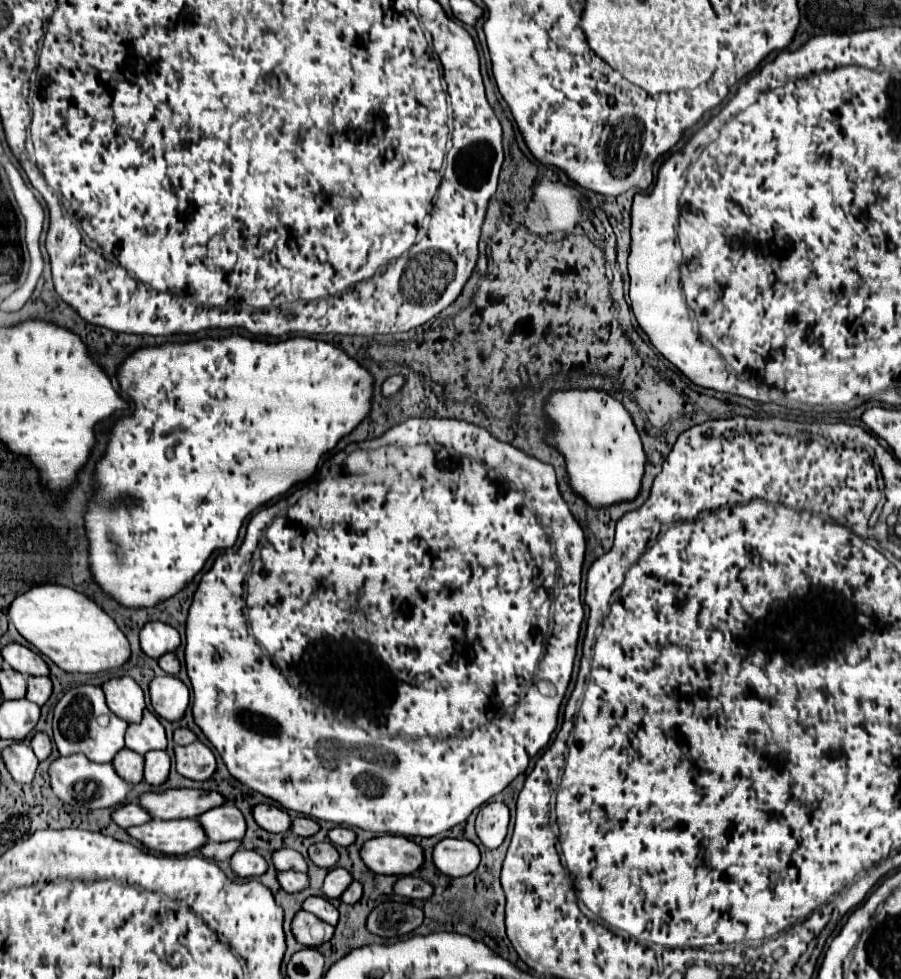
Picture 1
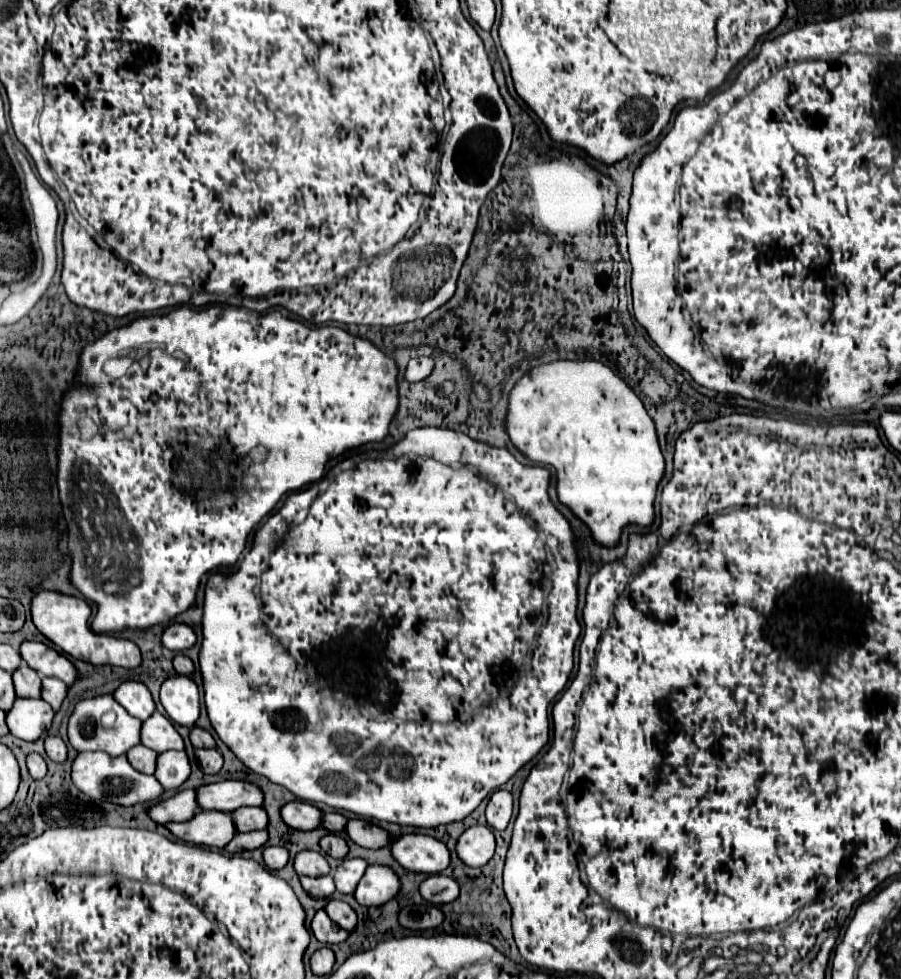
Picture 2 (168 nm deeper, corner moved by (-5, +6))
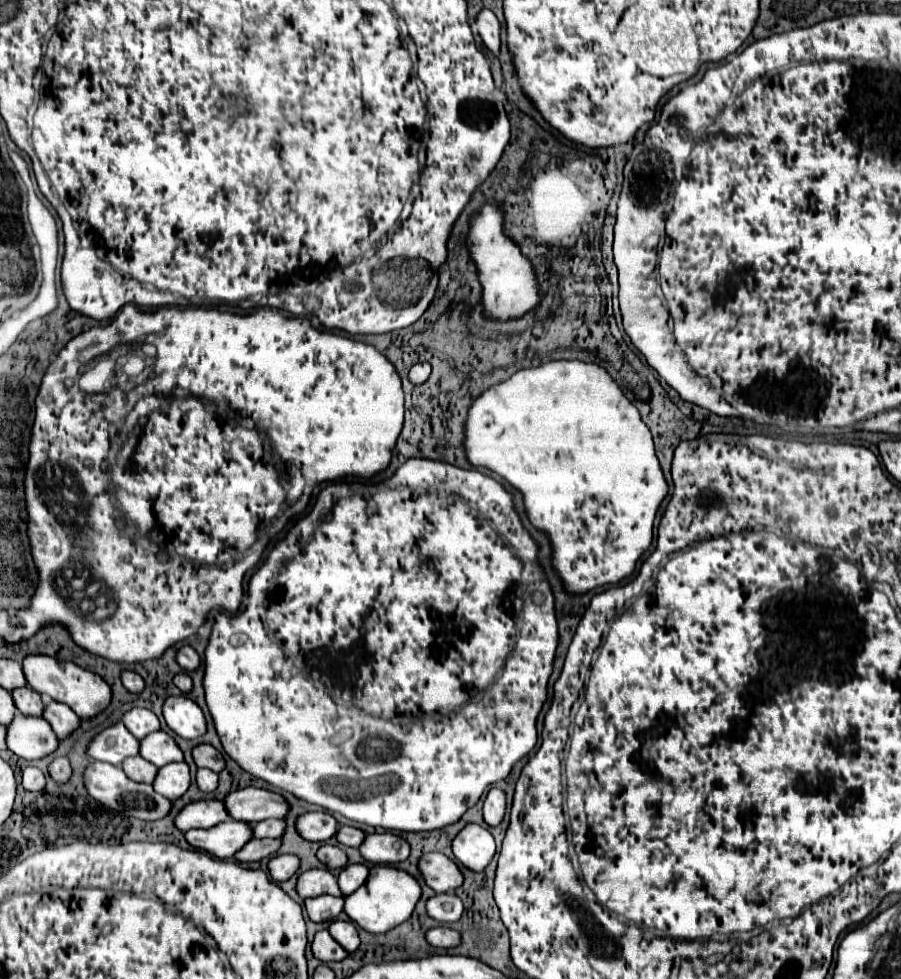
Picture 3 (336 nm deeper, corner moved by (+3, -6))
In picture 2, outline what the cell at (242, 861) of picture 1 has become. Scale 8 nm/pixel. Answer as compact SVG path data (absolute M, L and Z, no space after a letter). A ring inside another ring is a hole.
M269 846L263 848L263 858L271 870L281 870L289 862L289 850L281 846Z

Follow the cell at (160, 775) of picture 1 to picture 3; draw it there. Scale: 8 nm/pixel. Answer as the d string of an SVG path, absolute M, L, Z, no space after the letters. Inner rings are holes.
M175 762L175 764L167 764L167 766L159 768L157 778L153 782L153 788L161 796L177 800L187 792L189 782L191 782L189 766L185 762Z

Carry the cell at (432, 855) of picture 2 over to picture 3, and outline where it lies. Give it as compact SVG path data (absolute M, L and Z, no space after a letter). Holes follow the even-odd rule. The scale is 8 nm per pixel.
M423 854L417 864L425 884L433 888L435 892L449 892L461 886L463 876L453 860L449 860L445 854Z

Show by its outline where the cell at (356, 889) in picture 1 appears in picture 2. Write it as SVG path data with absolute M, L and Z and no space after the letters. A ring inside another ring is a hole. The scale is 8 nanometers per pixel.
M371 864L363 874L353 896L363 906L379 908L389 900L393 900L399 894L399 890L401 890L401 880L393 868L383 864Z

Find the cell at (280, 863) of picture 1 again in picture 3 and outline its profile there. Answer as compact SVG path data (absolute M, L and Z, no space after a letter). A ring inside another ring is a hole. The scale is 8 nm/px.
M311 868L311 870L305 870L303 874L299 874L297 894L301 898L313 898L313 896L321 896L321 894L341 896L337 882L327 868Z

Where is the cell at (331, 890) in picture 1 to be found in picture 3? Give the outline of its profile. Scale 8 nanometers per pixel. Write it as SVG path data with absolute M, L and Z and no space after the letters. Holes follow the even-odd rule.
M351 864L351 866L345 866L341 870L341 874L337 876L337 884L339 884L339 890L343 894L343 898L347 894L351 894L353 890L357 890L365 880L367 880L367 874L369 874L369 868L365 864Z

